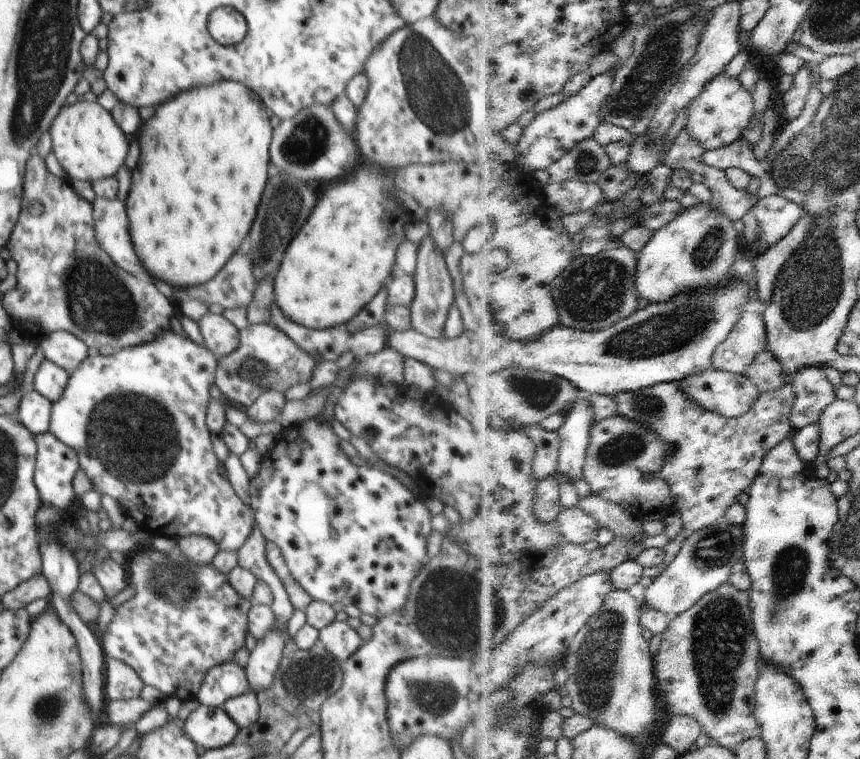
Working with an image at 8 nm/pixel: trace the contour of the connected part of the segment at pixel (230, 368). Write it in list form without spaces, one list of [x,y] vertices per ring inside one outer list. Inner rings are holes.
[[[273,323],[248,325],[240,330],[238,348],[217,359],[215,384],[223,392],[227,402],[234,402],[248,408],[252,406],[266,390],[274,389],[282,394],[296,384],[307,384],[312,380],[314,368],[320,364],[320,358],[306,354],[296,346],[296,342],[276,328]]]

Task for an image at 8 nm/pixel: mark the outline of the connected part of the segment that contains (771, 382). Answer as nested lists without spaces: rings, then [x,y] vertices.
[[[770,350],[758,354],[747,376],[756,382],[756,386],[759,386],[763,394],[782,390],[784,386],[788,385],[782,362]]]

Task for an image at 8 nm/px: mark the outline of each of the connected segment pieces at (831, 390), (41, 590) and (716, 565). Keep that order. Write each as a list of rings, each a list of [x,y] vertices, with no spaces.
[[[820,366],[802,370],[794,378],[797,400],[791,421],[801,431],[820,422],[826,409],[839,399],[839,390]]]
[[[41,571],[39,573],[35,577],[28,578],[28,580],[20,583],[10,592],[3,594],[1,596],[2,608],[20,610],[26,608],[34,600],[40,600],[40,598],[48,599],[50,596],[48,578]]]
[[[727,518],[694,534],[680,554],[645,590],[644,612],[658,610],[675,617],[696,606],[704,596],[728,583],[735,566],[745,558],[747,530],[734,526]]]

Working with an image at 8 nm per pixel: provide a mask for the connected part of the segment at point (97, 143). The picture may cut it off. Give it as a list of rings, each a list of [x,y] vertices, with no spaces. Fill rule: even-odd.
[[[77,101],[63,106],[49,130],[52,151],[60,163],[60,169],[73,180],[96,182],[102,178],[116,176],[128,154],[130,142],[116,124],[111,111],[104,109],[98,101]]]

